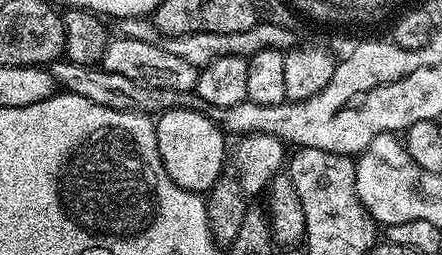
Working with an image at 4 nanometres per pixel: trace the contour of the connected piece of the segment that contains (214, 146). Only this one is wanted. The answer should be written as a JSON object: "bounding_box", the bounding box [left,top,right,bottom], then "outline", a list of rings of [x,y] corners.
{"bounding_box":[156,108,226,194],"outline":[[[172,108],[156,117],[157,141],[159,142],[159,158],[163,158],[163,166],[167,174],[183,190],[191,190],[202,194],[208,193],[215,182],[223,175],[221,168],[225,164],[226,133],[211,118],[186,108]]]}

